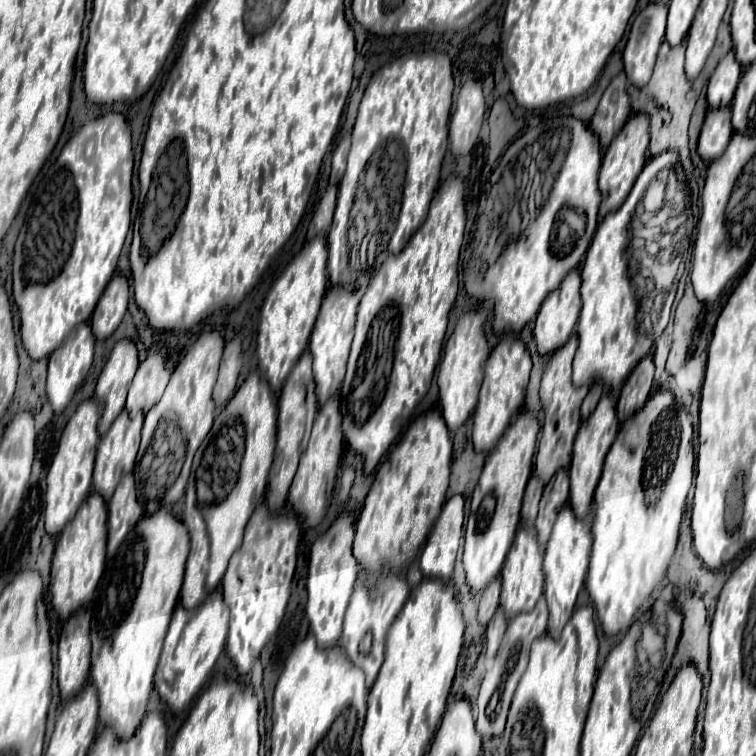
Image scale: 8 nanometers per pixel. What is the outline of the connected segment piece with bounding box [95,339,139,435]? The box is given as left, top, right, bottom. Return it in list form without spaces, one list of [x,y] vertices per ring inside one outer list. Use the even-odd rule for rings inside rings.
[[[121,339],[113,347],[113,351],[99,375],[97,389],[95,389],[97,399],[103,403],[103,415],[99,421],[101,435],[111,427],[113,419],[125,407],[127,387],[137,371],[137,365],[139,365],[139,359],[137,359],[135,343],[131,339]]]

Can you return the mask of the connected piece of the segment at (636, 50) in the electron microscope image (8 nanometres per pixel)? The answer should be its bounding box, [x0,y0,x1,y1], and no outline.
[623,1,667,87]

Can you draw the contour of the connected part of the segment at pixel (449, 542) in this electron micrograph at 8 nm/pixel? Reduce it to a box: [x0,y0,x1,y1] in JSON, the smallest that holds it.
[419,495,463,581]

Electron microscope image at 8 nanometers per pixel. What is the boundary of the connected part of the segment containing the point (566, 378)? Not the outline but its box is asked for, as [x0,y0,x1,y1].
[535,333,589,475]

